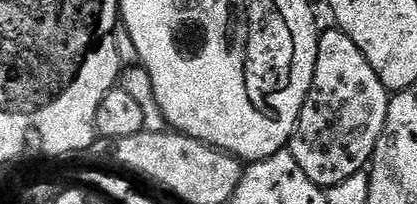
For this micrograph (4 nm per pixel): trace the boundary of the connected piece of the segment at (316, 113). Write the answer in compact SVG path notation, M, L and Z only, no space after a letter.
M338 28L324 29L319 35L317 44L317 64L313 68L313 84L305 96L305 104L301 108L301 116L295 125L295 131L289 143L293 160L301 164L301 169L313 184L330 188L349 180L349 176L357 176L368 169L371 157L375 155L377 140L381 140L381 132L385 128L385 116L391 103L389 91L377 80L377 72L361 56L361 48L345 36Z

